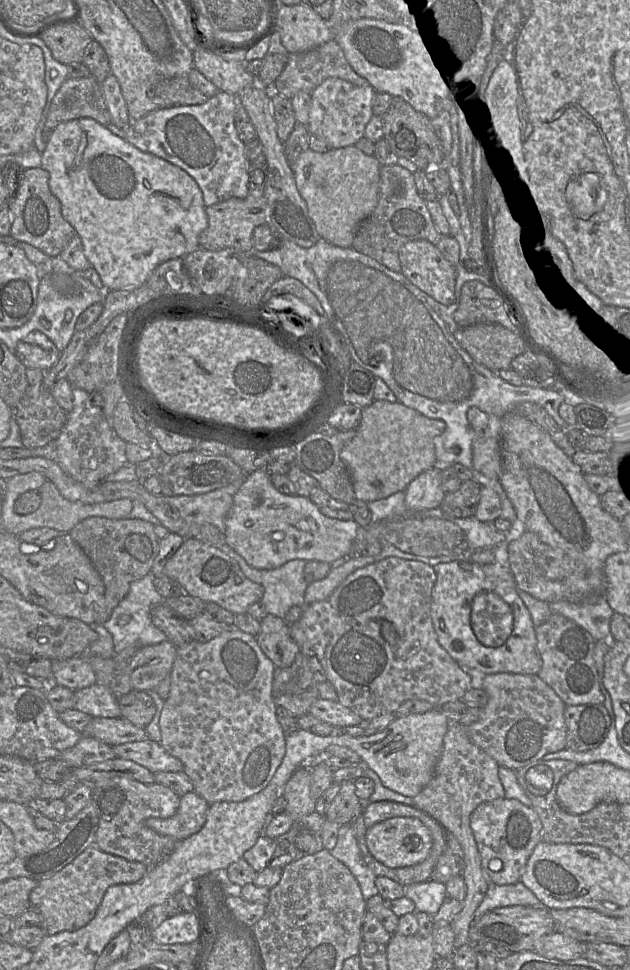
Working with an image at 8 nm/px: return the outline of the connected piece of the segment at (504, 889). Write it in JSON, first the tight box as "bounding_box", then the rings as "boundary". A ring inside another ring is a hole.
{"bounding_box":[474,882,544,918],"boundary":[[[522,882],[508,885],[489,883],[487,892],[475,910],[474,918],[497,908],[510,906],[544,907],[538,898]]]}

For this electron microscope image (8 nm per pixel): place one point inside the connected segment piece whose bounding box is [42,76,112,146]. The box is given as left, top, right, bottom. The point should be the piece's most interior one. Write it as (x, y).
(76, 98)

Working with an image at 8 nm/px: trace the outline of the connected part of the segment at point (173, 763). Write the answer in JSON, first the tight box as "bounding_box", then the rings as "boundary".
{"bounding_box":[112,739,183,772],"boundary":[[[151,739],[112,746],[117,758],[131,760],[150,772],[179,772],[183,763]]]}

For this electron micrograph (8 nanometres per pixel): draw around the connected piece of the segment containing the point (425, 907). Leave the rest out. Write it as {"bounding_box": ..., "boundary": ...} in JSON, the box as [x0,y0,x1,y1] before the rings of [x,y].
{"bounding_box":[403,880,446,916],"boundary":[[[427,880],[403,886],[404,896],[415,904],[416,912],[434,916],[440,909],[446,894],[444,883]]]}

